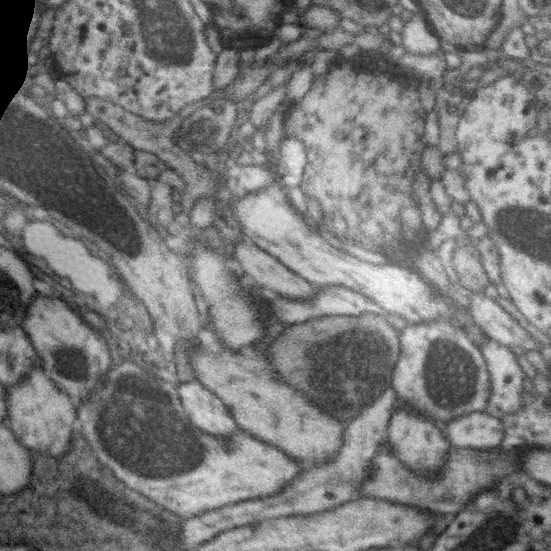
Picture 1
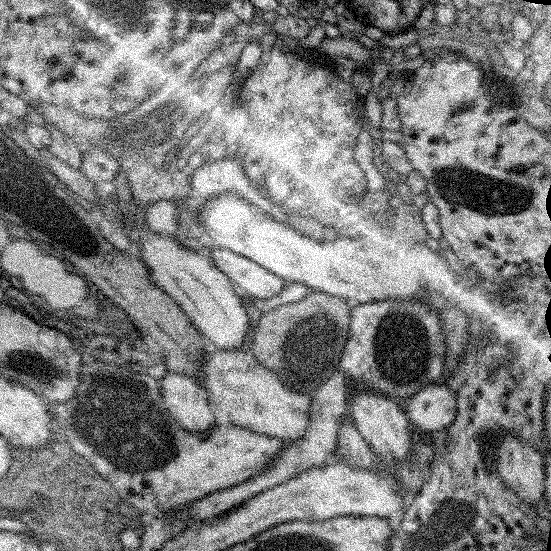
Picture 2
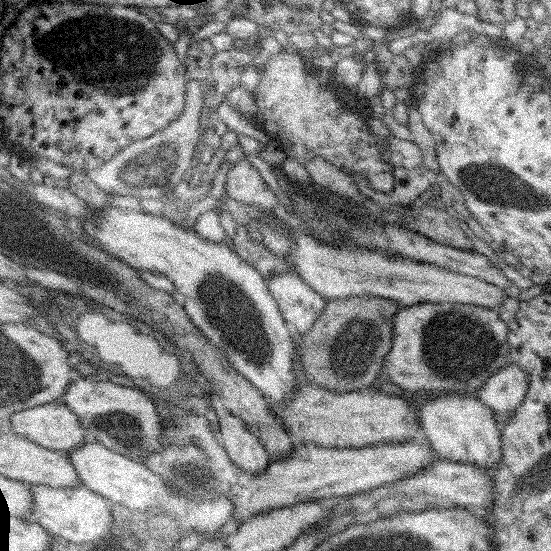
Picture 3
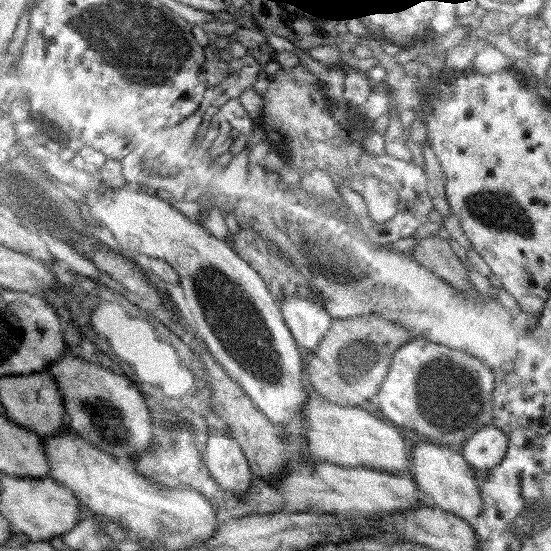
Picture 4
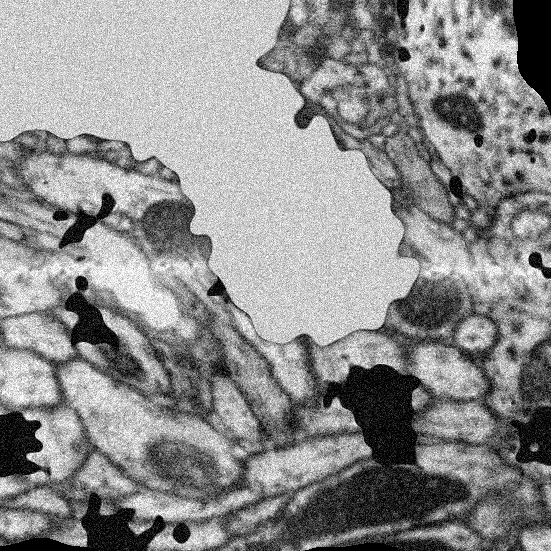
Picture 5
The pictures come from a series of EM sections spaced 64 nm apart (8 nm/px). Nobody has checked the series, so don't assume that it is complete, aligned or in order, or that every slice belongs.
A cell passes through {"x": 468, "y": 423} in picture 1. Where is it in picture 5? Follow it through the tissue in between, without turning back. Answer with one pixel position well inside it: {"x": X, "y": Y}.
{"x": 477, "y": 333}

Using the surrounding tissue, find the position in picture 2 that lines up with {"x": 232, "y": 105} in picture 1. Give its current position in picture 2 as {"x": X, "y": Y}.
{"x": 184, "y": 74}

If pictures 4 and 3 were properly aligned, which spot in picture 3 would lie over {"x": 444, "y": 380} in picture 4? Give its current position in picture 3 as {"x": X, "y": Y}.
{"x": 455, "y": 335}

